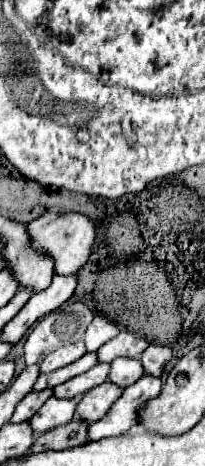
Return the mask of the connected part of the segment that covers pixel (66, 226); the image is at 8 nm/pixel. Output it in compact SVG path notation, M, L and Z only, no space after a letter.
M44 212L40 218L28 224L32 238L40 248L54 256L54 270L58 274L76 274L90 258L94 242L96 242L96 222L80 212Z

